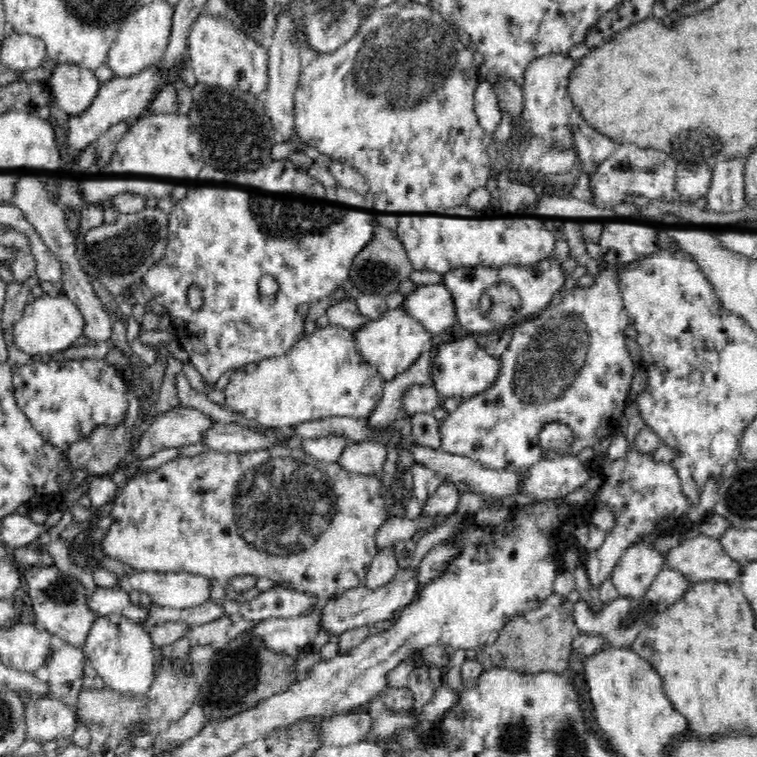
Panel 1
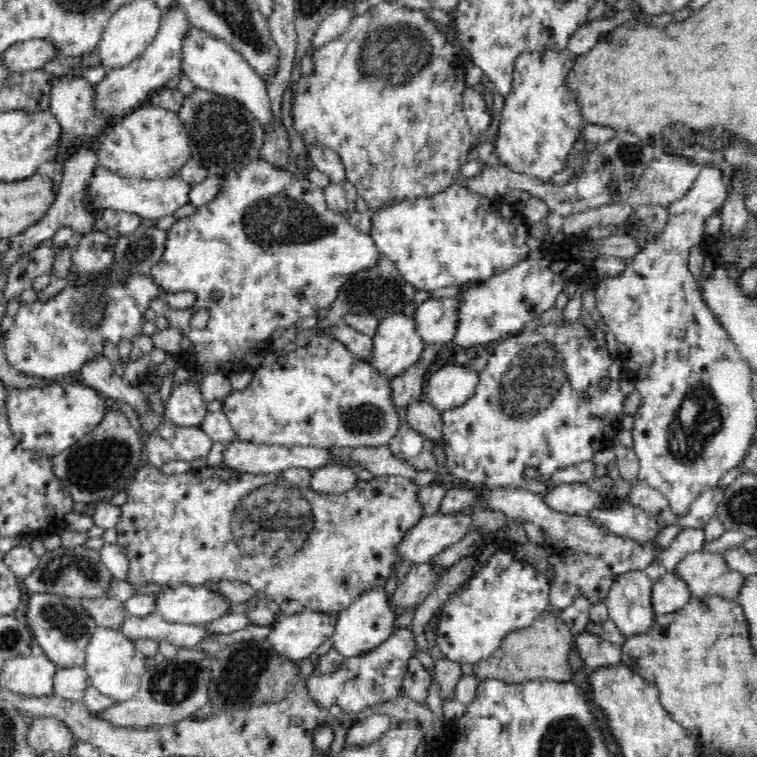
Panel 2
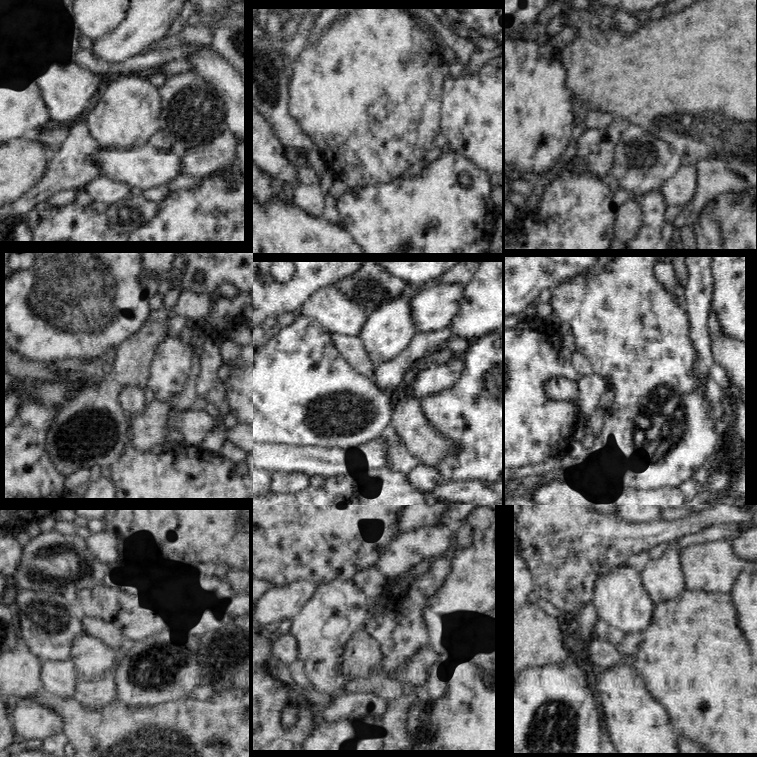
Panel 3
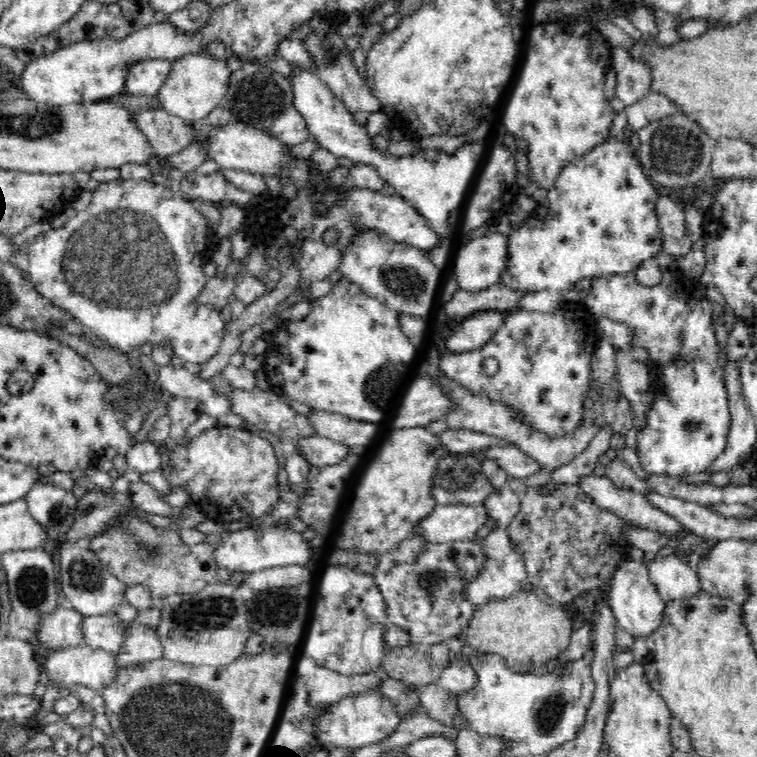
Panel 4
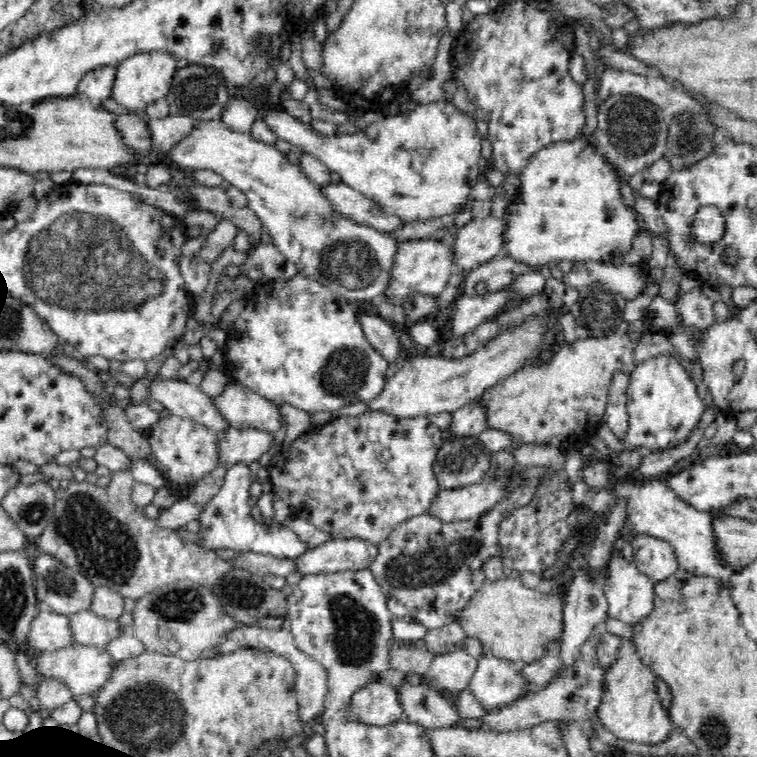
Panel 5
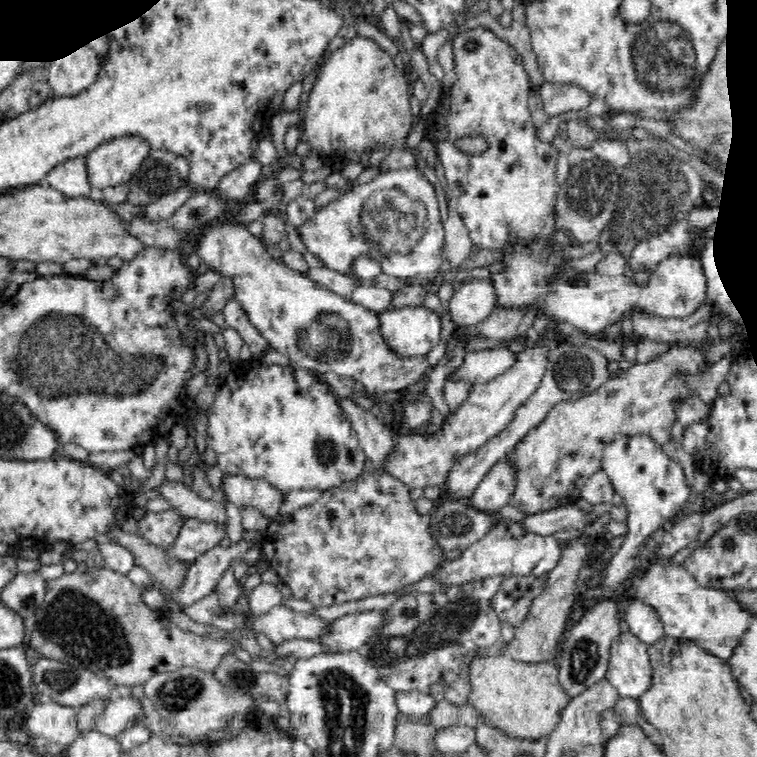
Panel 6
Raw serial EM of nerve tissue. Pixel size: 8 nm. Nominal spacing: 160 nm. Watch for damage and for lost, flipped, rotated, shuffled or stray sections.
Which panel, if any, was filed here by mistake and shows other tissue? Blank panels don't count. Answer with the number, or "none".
none

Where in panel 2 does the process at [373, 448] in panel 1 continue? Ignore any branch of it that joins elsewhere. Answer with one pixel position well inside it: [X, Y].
[331, 480]

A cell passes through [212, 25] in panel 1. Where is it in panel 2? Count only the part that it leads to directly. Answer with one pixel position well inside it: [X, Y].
[213, 67]

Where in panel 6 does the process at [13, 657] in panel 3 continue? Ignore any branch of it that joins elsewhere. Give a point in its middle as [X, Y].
[57, 722]

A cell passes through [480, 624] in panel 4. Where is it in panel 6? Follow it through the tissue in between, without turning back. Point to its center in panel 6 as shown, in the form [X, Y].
[525, 700]

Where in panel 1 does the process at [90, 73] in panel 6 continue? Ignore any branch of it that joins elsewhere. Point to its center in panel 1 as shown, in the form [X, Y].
[143, 38]

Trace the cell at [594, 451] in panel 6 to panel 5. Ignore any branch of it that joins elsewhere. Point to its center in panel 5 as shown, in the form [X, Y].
[560, 403]

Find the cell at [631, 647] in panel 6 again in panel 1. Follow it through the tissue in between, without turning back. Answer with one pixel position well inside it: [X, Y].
[636, 572]

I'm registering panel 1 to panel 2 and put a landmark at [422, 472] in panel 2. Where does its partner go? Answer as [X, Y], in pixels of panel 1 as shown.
[437, 454]

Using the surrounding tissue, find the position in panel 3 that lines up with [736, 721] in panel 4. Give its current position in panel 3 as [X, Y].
[742, 722]

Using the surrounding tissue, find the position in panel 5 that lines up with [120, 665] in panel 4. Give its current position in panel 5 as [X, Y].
[88, 665]

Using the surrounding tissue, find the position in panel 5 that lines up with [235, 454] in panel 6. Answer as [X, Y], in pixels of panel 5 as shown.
[259, 371]

